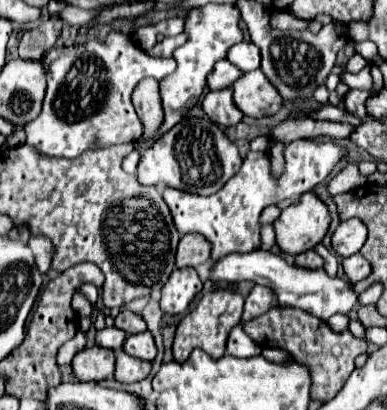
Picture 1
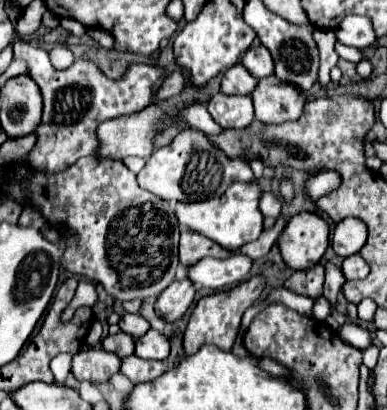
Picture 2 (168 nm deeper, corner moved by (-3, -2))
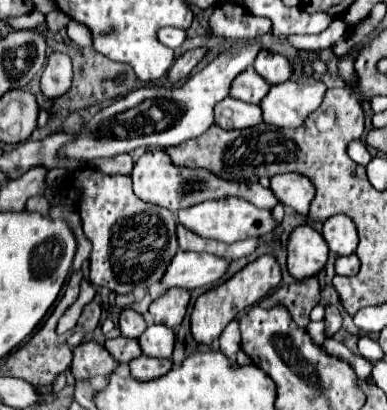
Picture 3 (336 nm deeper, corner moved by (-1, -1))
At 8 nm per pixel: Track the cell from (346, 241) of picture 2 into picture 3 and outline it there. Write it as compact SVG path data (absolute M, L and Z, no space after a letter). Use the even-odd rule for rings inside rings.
M333 215L323 223L323 237L335 255L351 255L357 249L357 229L347 215Z

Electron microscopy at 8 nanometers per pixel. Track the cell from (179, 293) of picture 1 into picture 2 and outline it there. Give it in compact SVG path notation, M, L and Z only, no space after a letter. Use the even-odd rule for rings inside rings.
M187 278L183 280L175 280L171 286L167 286L167 290L161 292L161 296L155 302L155 312L159 312L159 316L165 322L175 322L179 320L191 306L195 298L195 288L193 282L187 282Z

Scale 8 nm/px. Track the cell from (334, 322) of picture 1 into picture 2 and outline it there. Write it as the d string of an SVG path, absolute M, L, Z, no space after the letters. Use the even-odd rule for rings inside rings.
M345 322L343 326L339 326L337 332L339 332L339 336L341 336L347 344L357 346L359 350L365 350L365 348L371 344L371 336L369 336L369 332L367 332L363 326L359 326L359 324Z

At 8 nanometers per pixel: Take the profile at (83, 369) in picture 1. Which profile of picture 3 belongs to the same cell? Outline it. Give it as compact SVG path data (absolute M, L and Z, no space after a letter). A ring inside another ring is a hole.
M83 341L73 349L73 361L71 361L71 373L75 379L91 379L95 375L111 375L117 369L117 361L109 355L109 351L95 343L95 341Z

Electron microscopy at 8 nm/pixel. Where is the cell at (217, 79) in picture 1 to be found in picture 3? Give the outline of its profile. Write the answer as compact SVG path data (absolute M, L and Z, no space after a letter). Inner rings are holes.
M249 67L247 71L243 71L241 75L235 77L235 81L231 85L231 95L233 95L233 99L259 105L261 99L269 93L269 89L271 89L271 85L261 75L257 75L253 67Z

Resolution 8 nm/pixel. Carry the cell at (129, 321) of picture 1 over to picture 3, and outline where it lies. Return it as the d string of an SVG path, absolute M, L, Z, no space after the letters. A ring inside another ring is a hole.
M123 309L119 315L119 329L121 329L123 337L137 339L147 329L147 321L141 313L137 313L133 309Z

